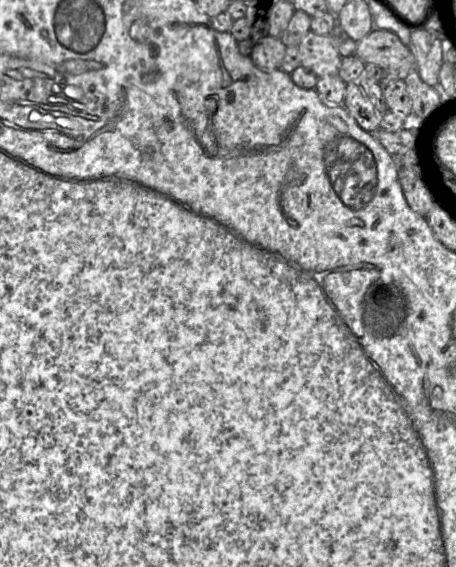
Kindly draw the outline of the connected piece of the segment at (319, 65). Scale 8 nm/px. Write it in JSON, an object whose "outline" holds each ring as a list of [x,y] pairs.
{"outline":[[[309,32],[298,46],[301,66],[311,69],[319,78],[338,75],[342,57],[329,36]]]}

